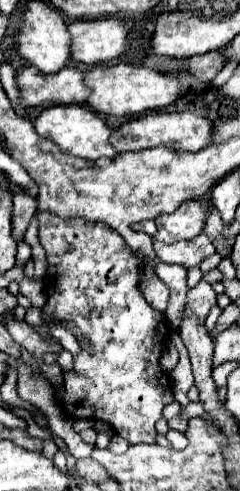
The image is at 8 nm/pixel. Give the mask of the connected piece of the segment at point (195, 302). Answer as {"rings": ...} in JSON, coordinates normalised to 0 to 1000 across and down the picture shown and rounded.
{"rings":[[[838,570],[821,582],[788,587],[779,595],[779,623],[821,640],[829,652],[854,652],[871,631],[904,619],[904,599],[888,595],[879,578]]]}

